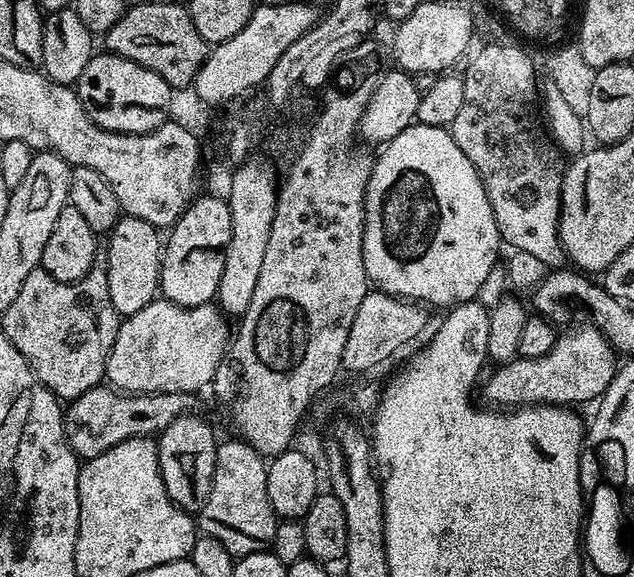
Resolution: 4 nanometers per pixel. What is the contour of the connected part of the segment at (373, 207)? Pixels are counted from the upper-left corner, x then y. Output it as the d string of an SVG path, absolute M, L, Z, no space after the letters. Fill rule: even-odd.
M419 122L403 129L403 133L390 139L380 151L381 156L376 156L373 172L365 186L363 265L370 284L376 290L430 308L449 309L476 300L497 263L497 250L502 250L503 244L495 213L487 201L475 165L467 161L467 153L455 145L446 128Z

